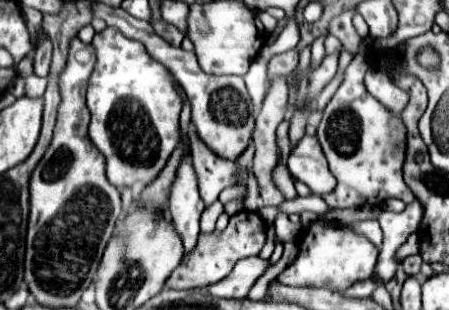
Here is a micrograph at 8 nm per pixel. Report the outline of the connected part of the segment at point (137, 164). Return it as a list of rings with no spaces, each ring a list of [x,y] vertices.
[[[115,28],[97,32],[91,40],[95,48],[97,64],[87,84],[87,108],[91,112],[89,138],[107,160],[107,178],[113,186],[133,186],[135,182],[151,184],[163,170],[167,158],[179,144],[179,114],[183,108],[183,96],[175,86],[169,70],[155,62],[141,42],[135,42]]]

